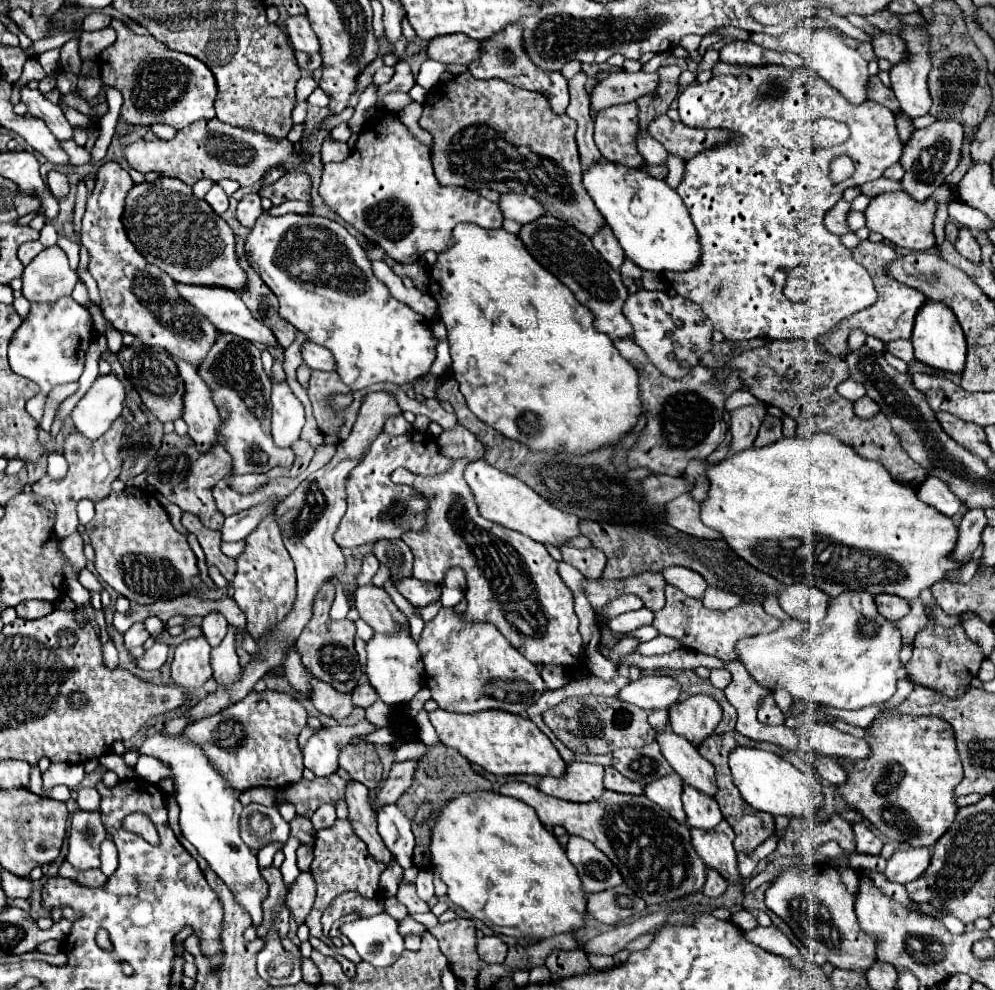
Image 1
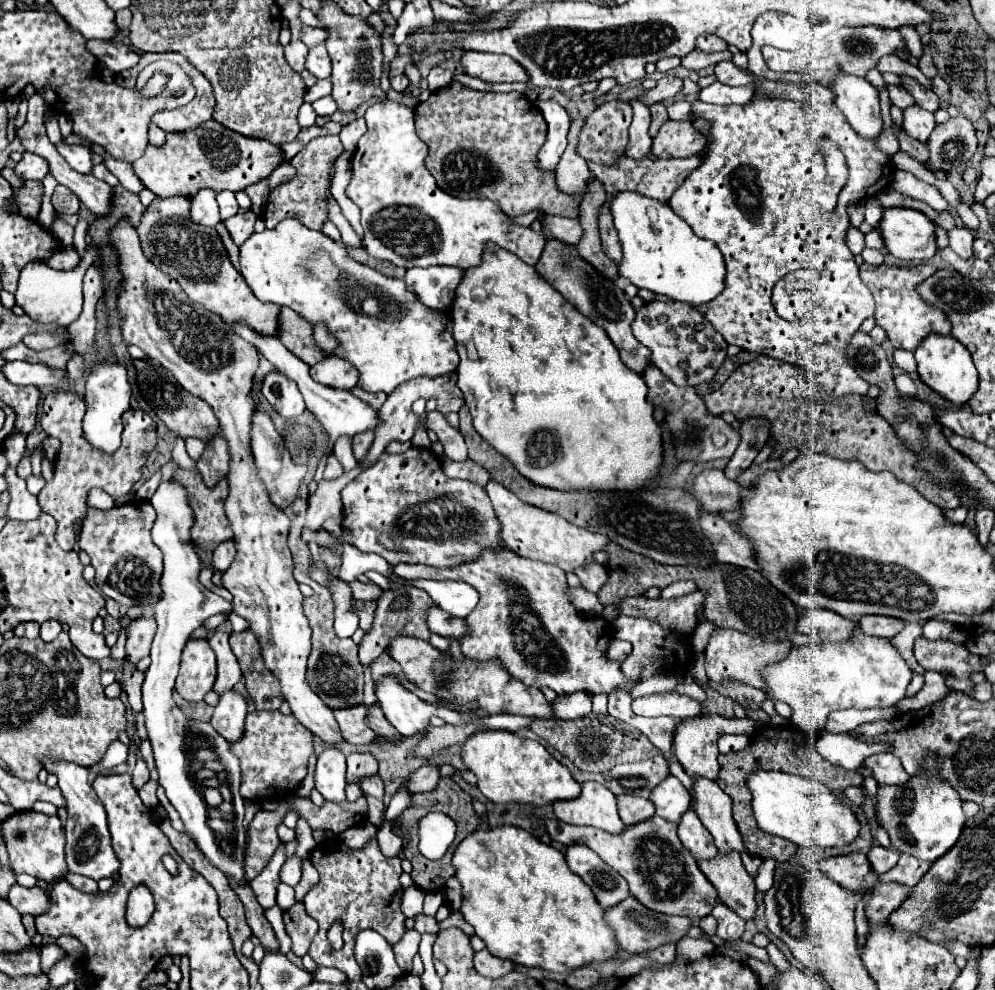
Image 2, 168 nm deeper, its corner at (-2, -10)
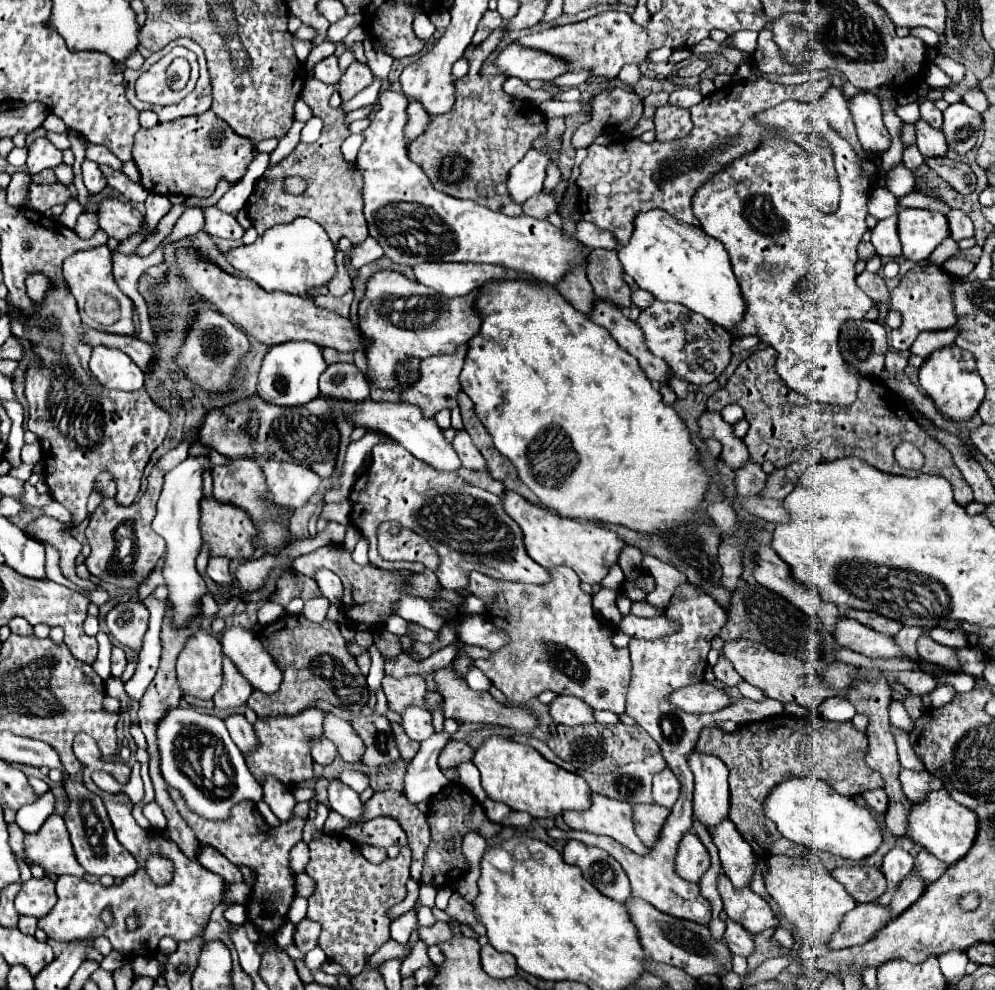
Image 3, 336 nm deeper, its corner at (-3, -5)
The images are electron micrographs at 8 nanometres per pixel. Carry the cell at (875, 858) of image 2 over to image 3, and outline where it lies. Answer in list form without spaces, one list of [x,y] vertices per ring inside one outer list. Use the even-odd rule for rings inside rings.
[[[895,846],[885,854],[883,864],[881,864],[881,872],[885,874],[885,878],[889,882],[897,884],[909,874],[911,866],[913,866],[913,856],[909,852],[905,852],[903,848]]]

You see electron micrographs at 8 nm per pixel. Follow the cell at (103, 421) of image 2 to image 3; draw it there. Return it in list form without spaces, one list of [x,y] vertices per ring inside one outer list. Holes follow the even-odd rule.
[[[95,346],[89,362],[93,378],[107,390],[133,392],[143,386],[143,370],[121,350]]]

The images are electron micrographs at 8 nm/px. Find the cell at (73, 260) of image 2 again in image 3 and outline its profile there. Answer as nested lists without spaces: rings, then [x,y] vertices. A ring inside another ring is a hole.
[[[103,244],[99,248],[93,248],[93,250],[87,250],[87,252],[75,252],[71,254],[65,262],[63,262],[63,278],[71,290],[71,294],[75,296],[77,304],[79,304],[79,312],[81,312],[81,320],[83,324],[95,328],[95,330],[101,330],[101,332],[113,332],[113,334],[133,334],[135,328],[133,328],[133,322],[131,322],[131,308],[133,308],[133,302],[117,288],[115,280],[113,280],[113,272],[111,272],[111,250]],[[91,290],[101,290],[113,298],[119,300],[121,304],[121,324],[111,324],[111,326],[103,326],[103,324],[97,324],[95,320],[87,318],[83,306],[85,306],[85,296],[87,292]]]

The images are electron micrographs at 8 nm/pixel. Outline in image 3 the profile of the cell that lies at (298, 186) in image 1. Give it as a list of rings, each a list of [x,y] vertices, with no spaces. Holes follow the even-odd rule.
[[[311,78],[305,82],[303,90],[305,92],[301,94],[301,100],[313,110],[315,116],[323,118],[325,122],[321,138],[313,144],[301,142],[283,162],[265,170],[265,174],[259,178],[259,184],[255,184],[253,194],[249,196],[249,206],[247,206],[249,218],[257,228],[257,232],[263,234],[267,228],[275,224],[283,224],[299,216],[307,216],[319,222],[333,242],[345,236],[351,240],[351,244],[359,244],[367,238],[367,224],[363,218],[363,198],[359,194],[359,174],[355,174],[355,168],[351,168],[343,160],[339,150],[341,142],[349,136],[347,124],[343,120],[345,114],[339,108],[329,106],[329,84]],[[289,176],[303,178],[307,190],[303,194],[285,192],[283,182]]]

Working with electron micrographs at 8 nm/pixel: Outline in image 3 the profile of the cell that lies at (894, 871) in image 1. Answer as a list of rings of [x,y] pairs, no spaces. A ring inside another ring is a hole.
[[[877,902],[857,904],[847,916],[843,916],[841,928],[833,934],[831,948],[849,948],[869,942],[891,920],[891,908]]]

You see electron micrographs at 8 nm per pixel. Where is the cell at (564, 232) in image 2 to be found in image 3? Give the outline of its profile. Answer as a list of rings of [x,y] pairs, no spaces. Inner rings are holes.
[[[585,220],[577,222],[577,238],[587,248],[615,248],[615,238],[611,232],[601,230],[599,226]]]

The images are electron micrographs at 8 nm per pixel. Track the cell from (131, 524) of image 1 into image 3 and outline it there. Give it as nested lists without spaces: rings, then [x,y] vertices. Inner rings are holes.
[[[151,470],[147,490],[137,502],[133,502],[131,506],[121,506],[113,498],[105,498],[89,516],[89,524],[85,528],[85,538],[91,546],[91,554],[85,560],[89,572],[107,584],[115,584],[127,594],[137,592],[137,588],[149,578],[149,574],[155,570],[159,558],[165,552],[165,542],[151,530],[155,502],[159,498],[161,486],[163,472]]]

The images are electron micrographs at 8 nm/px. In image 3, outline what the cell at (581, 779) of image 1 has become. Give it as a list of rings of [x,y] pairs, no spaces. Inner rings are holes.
[[[591,792],[591,806],[583,812],[567,810],[561,814],[565,824],[571,830],[585,830],[593,834],[605,834],[615,838],[619,844],[627,846],[637,854],[645,854],[647,848],[633,832],[631,822],[631,806],[627,802],[609,798],[605,794]]]

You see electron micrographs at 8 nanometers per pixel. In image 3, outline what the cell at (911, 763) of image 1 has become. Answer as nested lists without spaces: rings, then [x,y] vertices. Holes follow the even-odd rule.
[[[941,788],[941,790],[929,792],[925,800],[913,802],[909,816],[907,816],[907,836],[905,838],[913,840],[917,846],[925,848],[935,858],[951,866],[953,862],[963,858],[963,854],[967,854],[967,850],[971,848],[971,842],[975,840],[975,826],[977,826],[977,814],[957,804],[951,798],[951,794],[945,788]]]

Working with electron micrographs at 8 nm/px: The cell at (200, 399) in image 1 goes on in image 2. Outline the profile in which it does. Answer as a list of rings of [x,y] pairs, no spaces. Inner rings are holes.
[[[214,437],[206,443],[206,451],[198,461],[198,471],[204,477],[208,487],[216,487],[220,479],[224,479],[230,471],[230,451],[226,447],[226,439]]]

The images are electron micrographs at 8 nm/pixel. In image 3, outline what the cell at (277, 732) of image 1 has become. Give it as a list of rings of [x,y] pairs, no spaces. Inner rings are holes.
[[[307,708],[295,716],[261,716],[253,724],[257,746],[247,754],[247,768],[257,782],[263,782],[267,776],[277,778],[281,784],[293,788],[305,780],[313,778],[313,758],[311,758],[311,740],[321,732],[323,710]]]

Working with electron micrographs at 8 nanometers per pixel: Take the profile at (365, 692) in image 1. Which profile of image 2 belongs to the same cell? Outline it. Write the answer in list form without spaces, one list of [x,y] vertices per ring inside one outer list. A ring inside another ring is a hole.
[[[370,707],[368,725],[374,727],[374,731],[378,731],[380,737],[384,737],[384,739],[388,739],[388,741],[392,741],[392,743],[398,743],[398,741],[400,741],[400,735],[394,731],[394,727],[390,727],[388,719],[382,715],[382,709]]]

